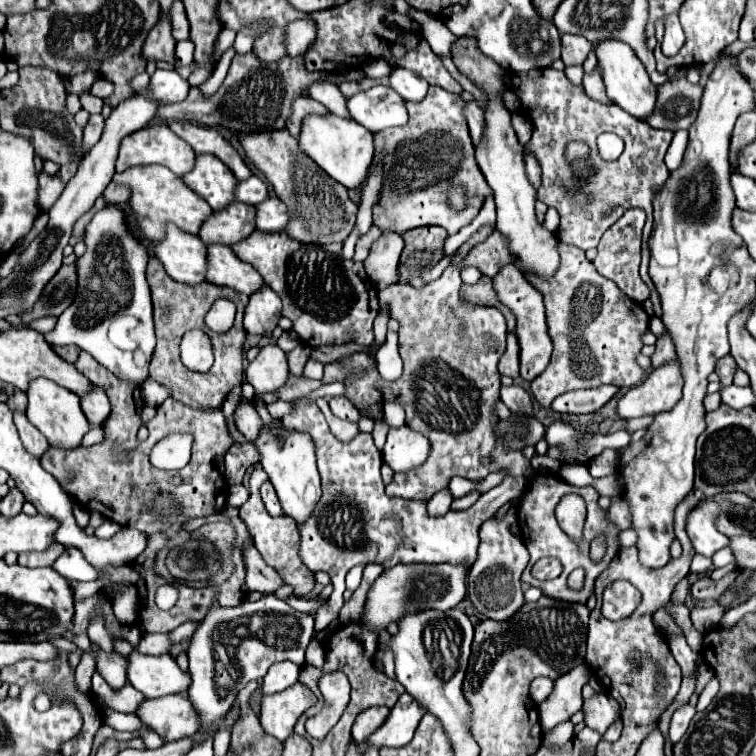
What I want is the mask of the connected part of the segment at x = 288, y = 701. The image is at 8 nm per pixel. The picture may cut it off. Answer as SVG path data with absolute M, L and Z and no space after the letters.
M296 682L284 692L262 698L260 724L266 734L284 742L292 734L292 728L300 714L304 714L314 704L316 704L314 692L302 682Z

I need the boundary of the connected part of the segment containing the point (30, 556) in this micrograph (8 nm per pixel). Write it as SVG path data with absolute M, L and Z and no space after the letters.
M52 544L46 552L24 552L18 556L18 564L22 566L52 566L52 562L64 552L62 544Z

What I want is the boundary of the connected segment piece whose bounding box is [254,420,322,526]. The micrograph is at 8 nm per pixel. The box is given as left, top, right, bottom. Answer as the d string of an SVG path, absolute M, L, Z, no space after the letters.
M274 420L272 426L264 426L258 440L254 440L254 446L258 448L262 456L262 466L276 488L276 494L280 498L282 510L286 516L296 520L296 524L304 524L316 506L316 502L322 496L320 488L320 476L314 460L314 444L310 444L310 436L298 436L298 432L286 432L282 430L280 422Z

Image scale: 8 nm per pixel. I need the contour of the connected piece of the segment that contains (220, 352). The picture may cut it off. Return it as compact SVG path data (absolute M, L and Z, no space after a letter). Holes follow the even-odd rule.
M156 256L150 258L146 276L148 276L150 290L152 290L154 326L156 326L156 340L158 340L156 350L152 354L152 362L150 362L150 378L160 382L160 384L166 384L172 390L172 398L182 400L184 404L190 404L192 408L200 408L200 406L220 408L222 402L224 402L224 396L234 386L242 384L242 380L244 380L244 340L246 340L246 332L242 328L242 316L244 316L244 308L248 304L248 296L242 296L240 292L234 292L232 288L218 288L216 284L210 284L210 282L202 282L202 284L196 284L196 286L176 282L166 274L162 262ZM218 298L226 298L226 300L232 300L236 304L234 326L224 334L212 332L204 324L206 312L210 310L210 306ZM188 316L190 316L190 322L188 322ZM194 328L210 332L212 346L214 346L214 356L216 356L214 376L200 374L200 372L190 372L180 360L180 340L182 340L184 332L194 330Z

